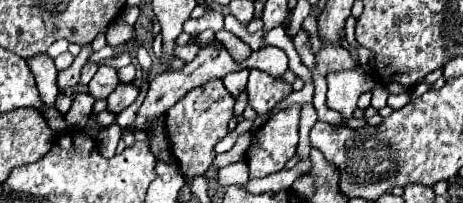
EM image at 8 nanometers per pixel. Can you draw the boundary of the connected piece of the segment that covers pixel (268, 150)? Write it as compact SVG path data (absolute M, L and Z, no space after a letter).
M293 104L287 110L281 110L277 114L273 114L253 136L251 146L245 154L247 166L249 166L249 178L263 178L269 174L279 172L281 168L285 168L287 160L291 160L295 156L297 150L297 142L299 142L299 112L301 106Z

